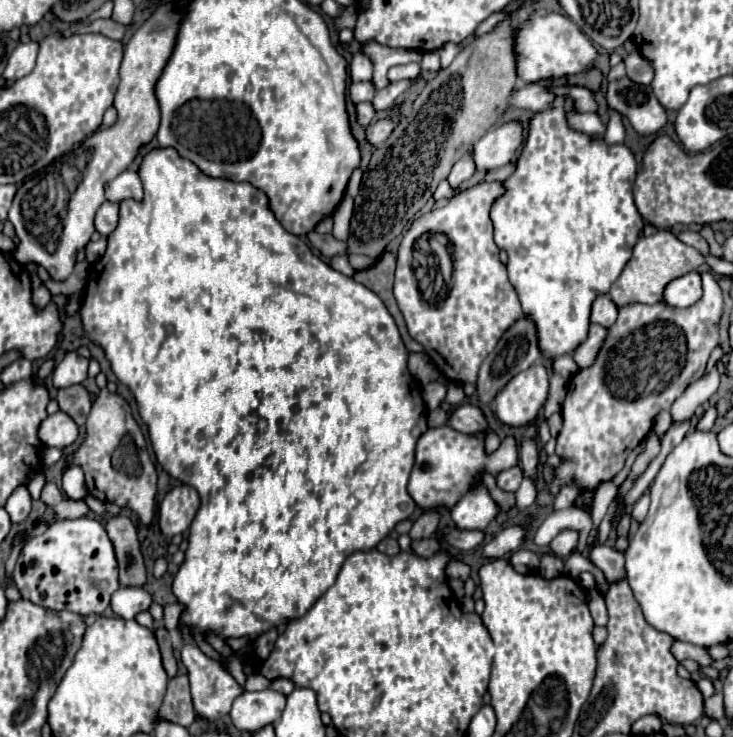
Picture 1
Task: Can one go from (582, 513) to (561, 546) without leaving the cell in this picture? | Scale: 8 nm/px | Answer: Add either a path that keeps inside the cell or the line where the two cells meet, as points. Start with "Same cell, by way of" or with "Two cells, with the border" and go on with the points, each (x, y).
Two cells, with the border (547, 549), (552, 540), (564, 530), (573, 530), (578, 533), (579, 542), (576, 549)

